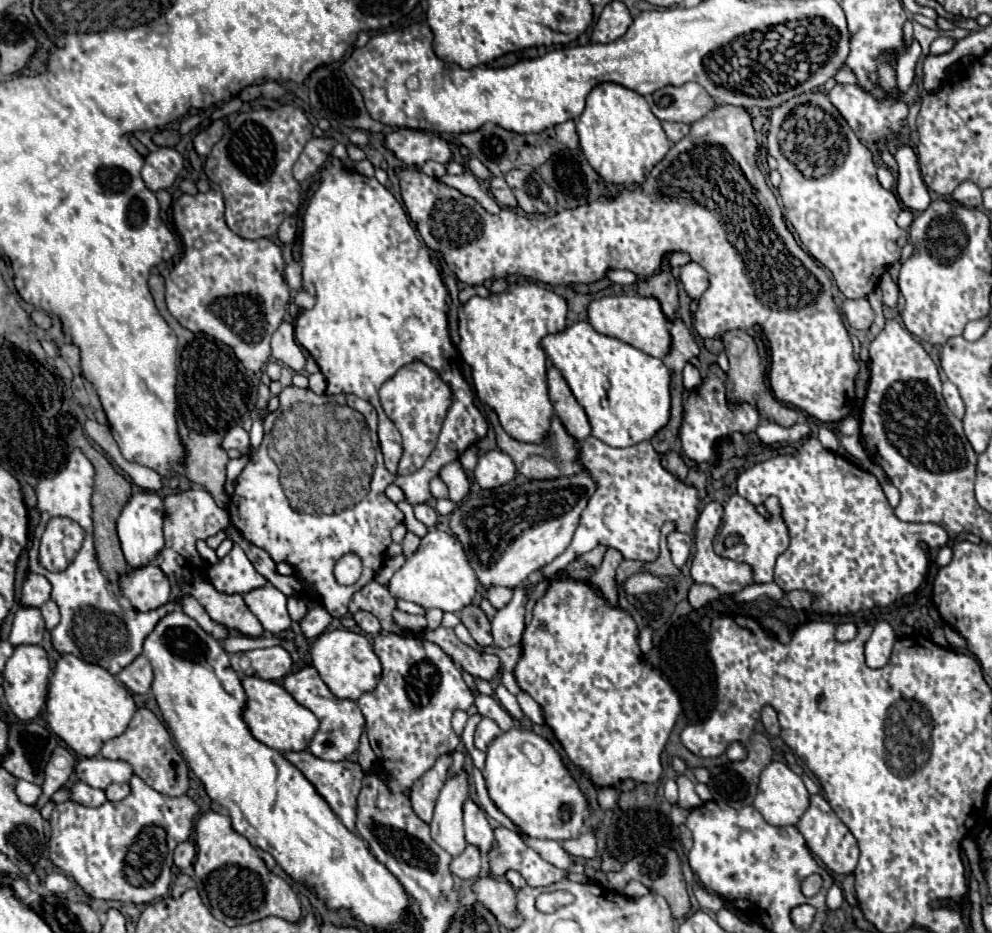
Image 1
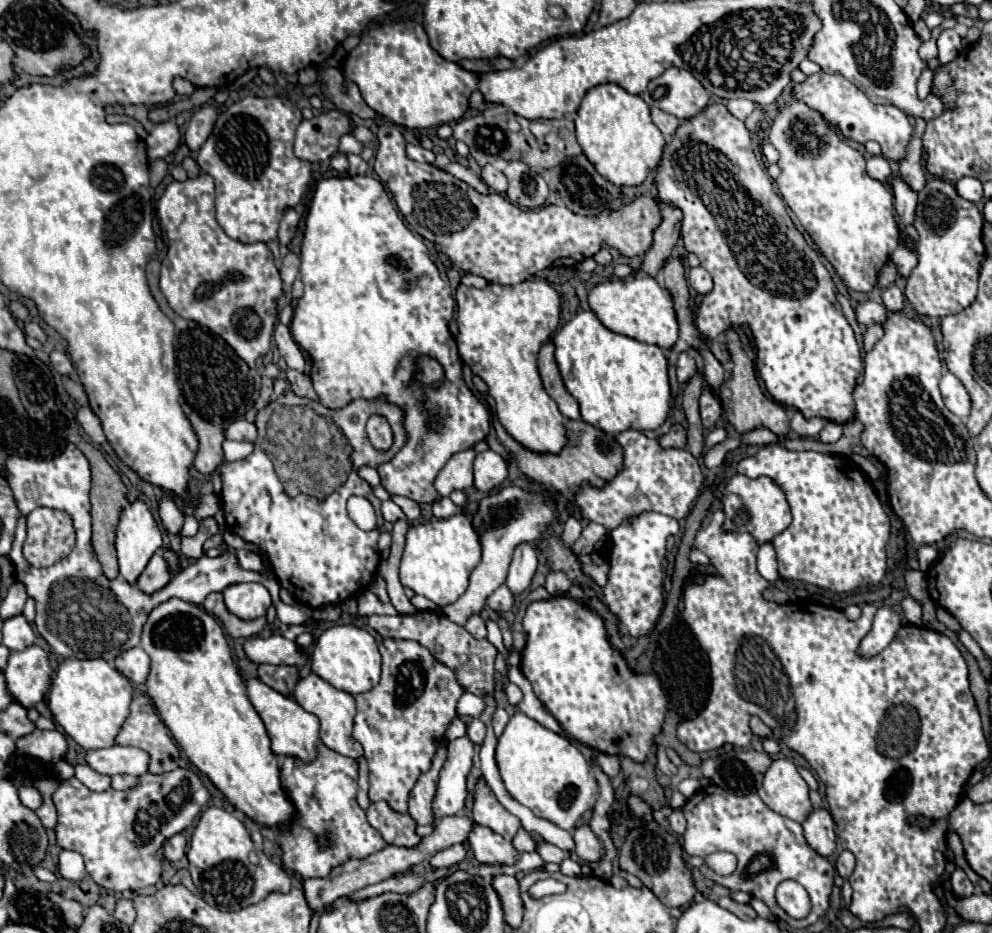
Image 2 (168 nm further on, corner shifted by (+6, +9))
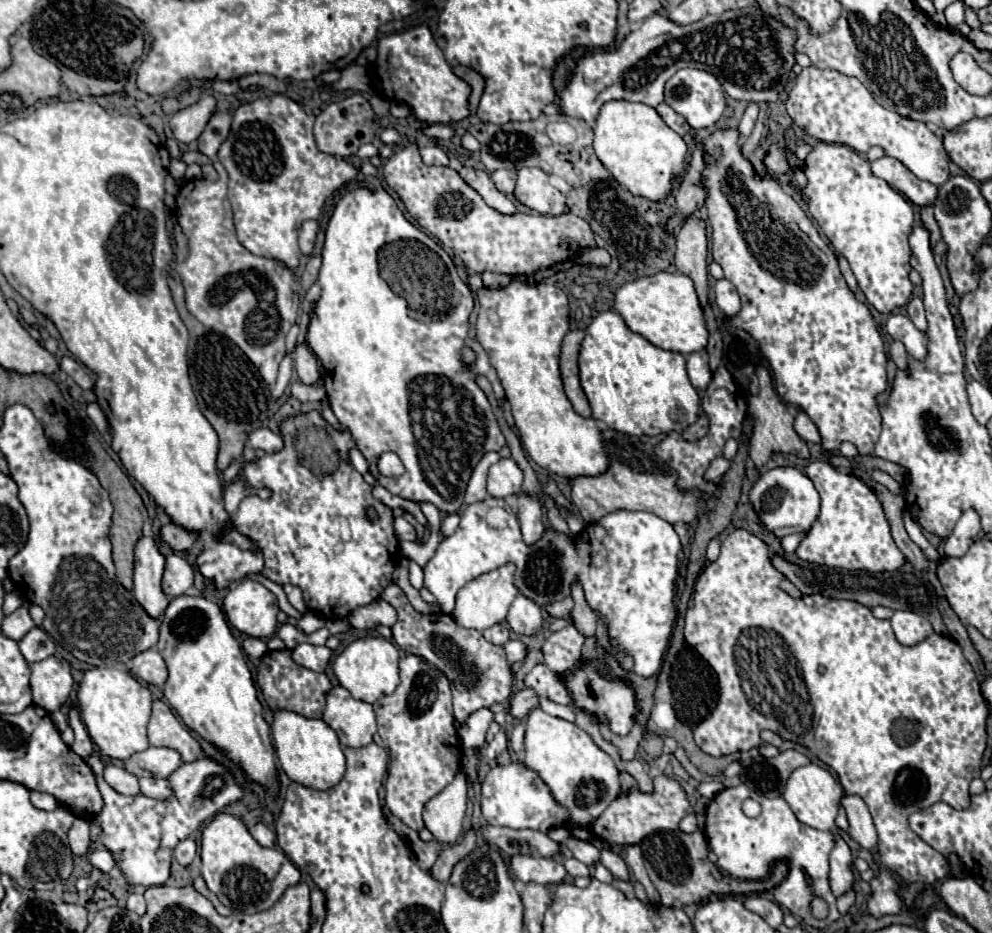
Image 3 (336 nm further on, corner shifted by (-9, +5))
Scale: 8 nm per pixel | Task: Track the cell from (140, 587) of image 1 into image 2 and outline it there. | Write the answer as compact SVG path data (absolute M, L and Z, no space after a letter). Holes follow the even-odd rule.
M160 553L152 555L150 563L146 565L146 569L142 571L142 575L136 579L136 587L142 591L142 593L156 593L160 591L166 583L170 581L170 573L168 573L168 565L164 561L164 557Z

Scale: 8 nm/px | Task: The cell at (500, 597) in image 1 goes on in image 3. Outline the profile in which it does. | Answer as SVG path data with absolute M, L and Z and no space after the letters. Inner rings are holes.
M521 593L511 603L507 625L517 635L539 635L543 629L543 615L541 609Z

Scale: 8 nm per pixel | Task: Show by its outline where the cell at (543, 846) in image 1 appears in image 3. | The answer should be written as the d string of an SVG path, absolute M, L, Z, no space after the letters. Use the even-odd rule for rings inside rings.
M571 857L571 859L565 859L563 865L565 865L565 869L567 869L567 873L569 873L571 877L589 877L587 865L581 863L581 861L577 861L577 859L573 859L573 857Z

